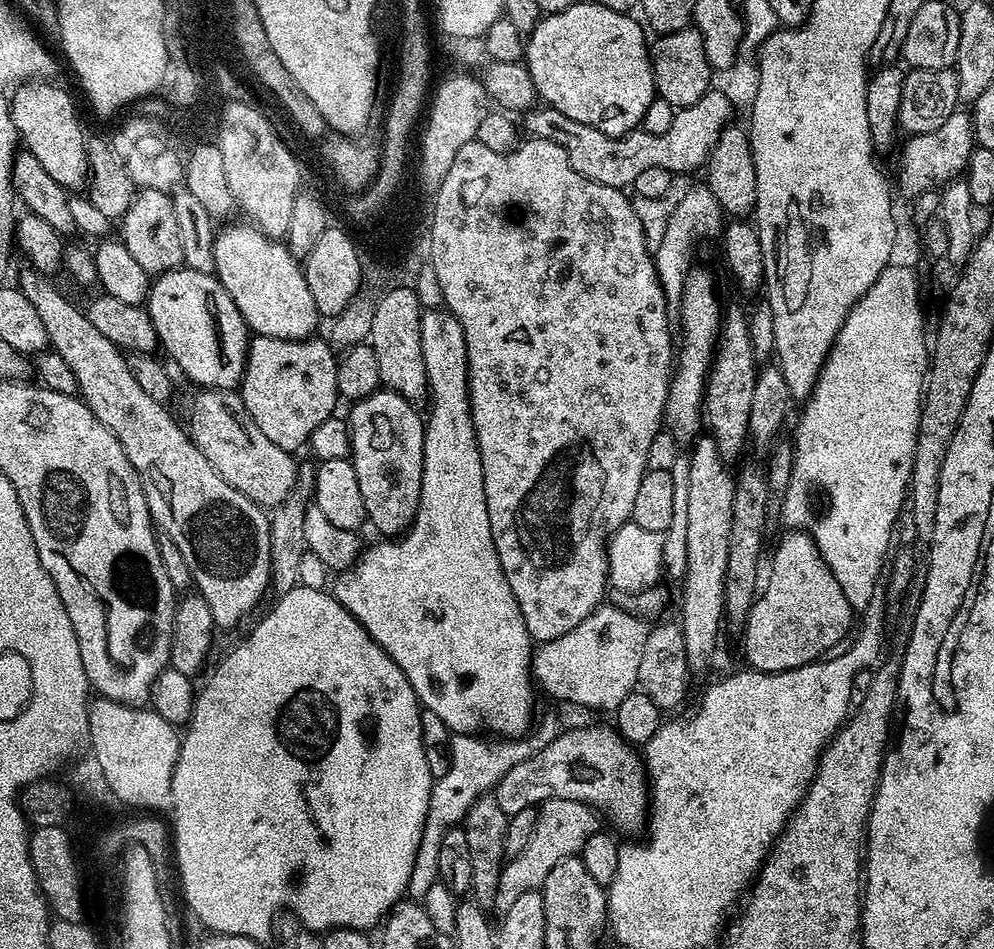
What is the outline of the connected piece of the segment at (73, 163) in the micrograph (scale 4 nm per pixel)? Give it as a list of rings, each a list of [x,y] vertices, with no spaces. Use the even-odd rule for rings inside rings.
[[[25,82],[11,93],[12,121],[23,147],[38,158],[51,178],[67,190],[80,190],[89,177],[86,131],[80,125],[71,94],[48,83],[52,82]]]

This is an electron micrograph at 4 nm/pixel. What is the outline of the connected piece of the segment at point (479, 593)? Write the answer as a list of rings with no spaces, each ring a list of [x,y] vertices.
[[[447,310],[441,312],[425,311],[420,317],[420,337],[422,338],[422,358],[426,362],[426,378],[428,379],[428,387],[430,389],[430,401],[432,400],[432,409],[429,410],[428,416],[426,412],[426,423],[424,425],[424,473],[422,474],[422,494],[420,495],[420,509],[416,511],[416,521],[412,523],[412,527],[399,538],[384,538],[373,548],[365,547],[362,555],[355,564],[346,572],[339,573],[335,577],[336,588],[334,587],[334,595],[336,601],[342,605],[347,612],[356,621],[361,624],[364,629],[370,634],[370,638],[374,638],[374,642],[378,642],[378,646],[382,646],[382,650],[386,650],[386,654],[390,654],[390,658],[402,670],[402,674],[406,674],[406,678],[410,682],[410,686],[414,690],[416,699],[420,701],[424,708],[434,710],[434,714],[438,714],[438,718],[442,718],[442,722],[446,722],[449,733],[452,734],[476,734],[481,730],[479,728],[489,728],[492,734],[500,738],[517,738],[523,736],[529,731],[530,725],[533,723],[534,715],[532,716],[532,688],[534,689],[534,673],[532,670],[532,658],[534,655],[534,641],[532,636],[526,630],[526,622],[522,618],[522,610],[518,610],[518,602],[514,598],[514,594],[510,590],[510,582],[506,582],[506,574],[502,574],[502,562],[498,562],[498,554],[494,550],[494,538],[490,534],[490,514],[486,510],[486,490],[482,482],[482,458],[478,454],[478,442],[476,441],[476,431],[472,425],[472,415],[470,414],[470,402],[468,401],[468,356],[466,352],[466,340],[462,334],[462,326],[456,321],[455,316]]]

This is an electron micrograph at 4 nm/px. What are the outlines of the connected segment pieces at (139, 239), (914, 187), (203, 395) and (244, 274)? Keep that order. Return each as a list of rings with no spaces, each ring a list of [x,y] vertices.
[[[141,187],[132,197],[118,227],[119,239],[123,241],[131,257],[148,272],[149,277],[155,278],[161,272],[169,272],[183,265],[182,246],[178,246],[178,225],[174,219],[174,206],[167,191]]]
[[[958,110],[930,134],[909,135],[900,152],[900,188],[908,198],[918,196],[926,189],[935,189],[953,178],[959,177],[968,167],[968,159],[974,147],[972,117],[967,111]]]
[[[227,388],[196,390],[182,420],[188,437],[234,490],[246,494],[246,498],[265,510],[283,504],[293,495],[298,484],[298,464],[292,461],[293,453],[282,450],[282,446],[274,446],[274,442],[254,426],[239,391]]]
[[[232,224],[215,233],[214,273],[230,294],[234,306],[255,335],[283,340],[307,340],[317,331],[322,319],[306,286],[301,263],[288,252],[287,243],[267,236],[255,224]]]

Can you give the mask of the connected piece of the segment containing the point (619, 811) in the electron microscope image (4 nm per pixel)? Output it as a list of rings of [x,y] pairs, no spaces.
[[[579,725],[561,731],[552,743],[506,771],[492,791],[498,808],[509,817],[548,799],[564,798],[602,810],[624,832],[641,831],[650,808],[645,761],[613,727],[594,725]]]

